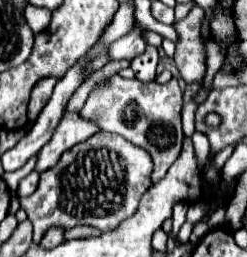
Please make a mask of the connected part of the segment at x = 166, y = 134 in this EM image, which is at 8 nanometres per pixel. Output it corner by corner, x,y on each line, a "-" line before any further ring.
115,75
109,79
107,85
97,87
89,95
85,107
81,109
81,117
93,121
101,131
117,133
127,141
131,141
133,145
143,147
153,159
155,167
151,173
151,181
157,183
159,179
163,179
167,169
175,163
175,159
181,153
183,145
181,107
183,95
175,77
169,83
159,85
157,81
141,83
137,79
123,79

